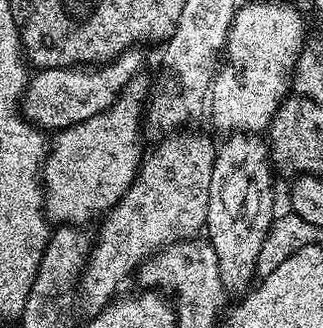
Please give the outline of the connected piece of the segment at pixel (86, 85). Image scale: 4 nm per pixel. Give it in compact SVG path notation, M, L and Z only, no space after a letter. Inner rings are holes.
M140 48L128 49L114 61L107 61L96 67L74 67L71 69L38 69L29 78L25 93L21 97L21 111L26 121L42 131L60 131L67 127L75 127L75 123L83 123L103 111L107 111L117 101L117 97L129 86L129 82L138 76L141 69Z

